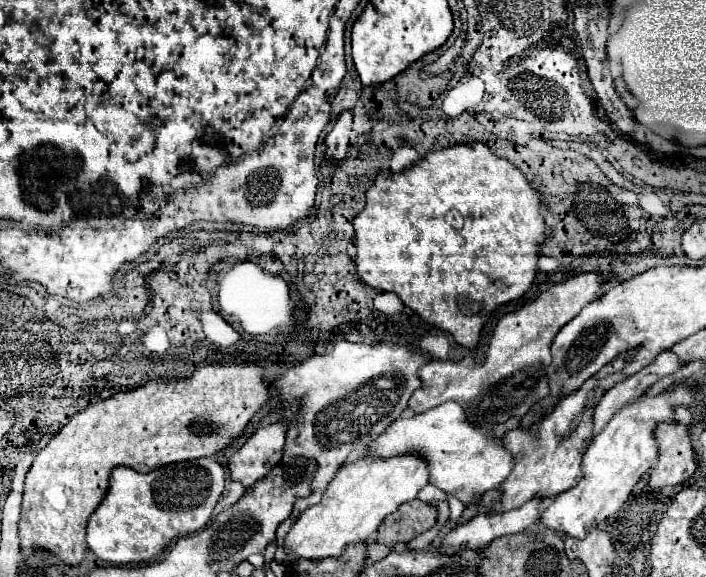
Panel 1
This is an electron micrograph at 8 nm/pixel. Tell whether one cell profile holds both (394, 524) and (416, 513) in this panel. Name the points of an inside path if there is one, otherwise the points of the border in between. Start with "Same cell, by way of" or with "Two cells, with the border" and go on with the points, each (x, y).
Same cell, by way of (406, 521)

